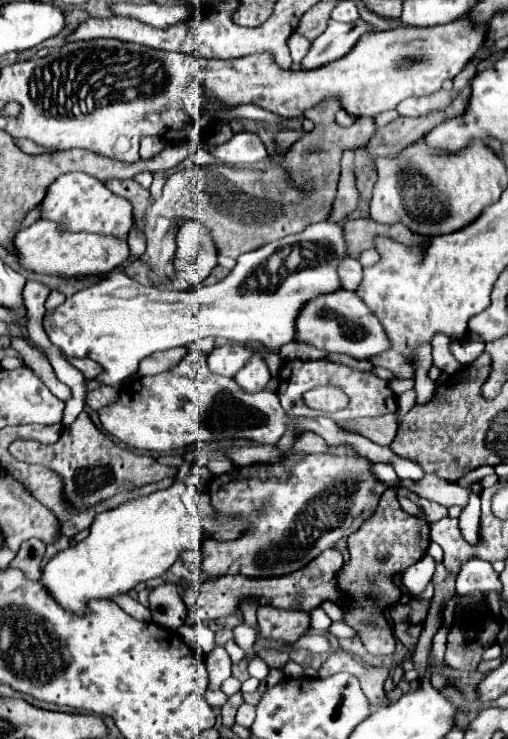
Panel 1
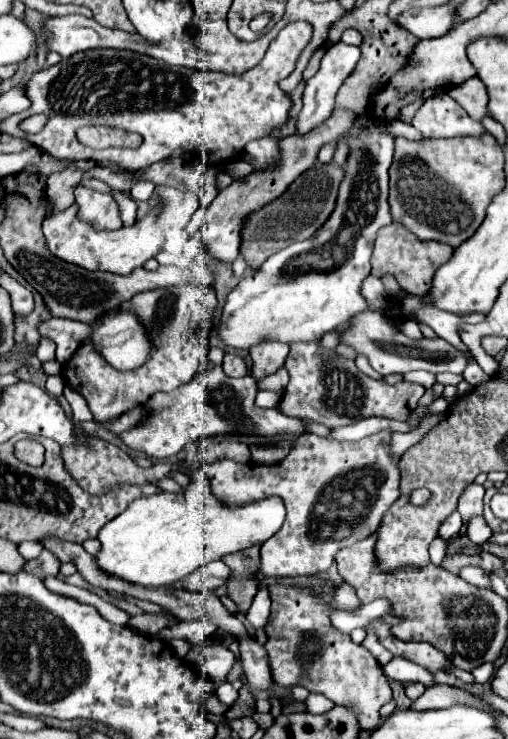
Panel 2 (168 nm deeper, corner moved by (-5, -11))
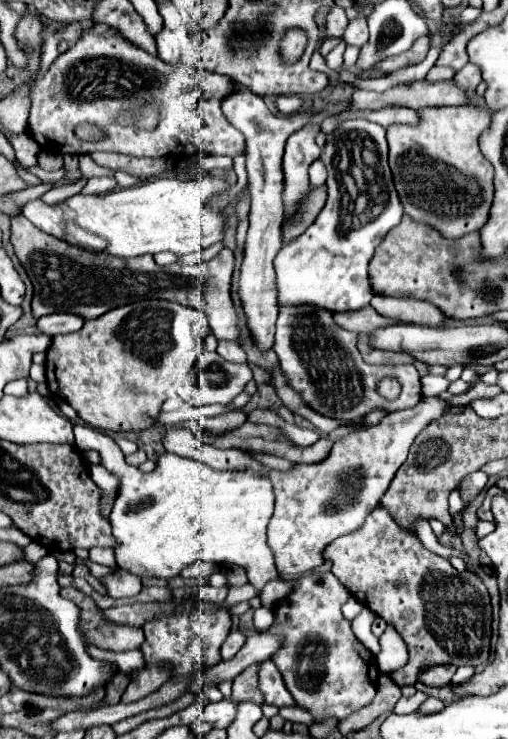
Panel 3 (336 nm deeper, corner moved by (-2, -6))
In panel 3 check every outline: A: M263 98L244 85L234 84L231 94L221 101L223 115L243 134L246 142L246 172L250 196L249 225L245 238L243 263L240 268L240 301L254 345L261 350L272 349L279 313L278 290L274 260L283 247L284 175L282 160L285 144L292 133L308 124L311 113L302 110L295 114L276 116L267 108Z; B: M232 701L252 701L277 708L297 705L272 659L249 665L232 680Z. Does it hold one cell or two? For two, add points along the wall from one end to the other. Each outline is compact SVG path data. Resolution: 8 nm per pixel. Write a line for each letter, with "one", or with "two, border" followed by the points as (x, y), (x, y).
A: one
B: two, border (260, 662), (257, 681), (264, 703)

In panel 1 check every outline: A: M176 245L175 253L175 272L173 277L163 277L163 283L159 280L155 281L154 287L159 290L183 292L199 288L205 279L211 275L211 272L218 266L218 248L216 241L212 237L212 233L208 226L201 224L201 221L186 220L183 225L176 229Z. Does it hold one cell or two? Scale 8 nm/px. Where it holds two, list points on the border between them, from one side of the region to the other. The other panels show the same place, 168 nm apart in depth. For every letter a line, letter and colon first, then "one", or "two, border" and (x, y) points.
A: one

